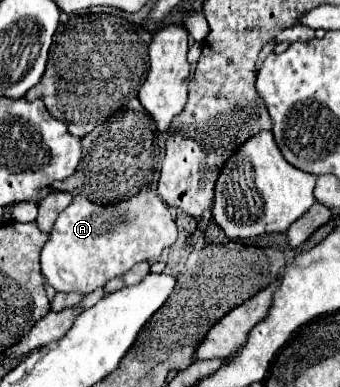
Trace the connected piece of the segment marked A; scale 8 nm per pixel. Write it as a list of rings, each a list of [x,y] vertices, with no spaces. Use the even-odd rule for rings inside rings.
[[[151,189],[111,205],[97,205],[75,195],[49,233],[49,241],[41,251],[41,271],[57,291],[87,295],[109,279],[123,275],[135,263],[157,259],[175,241],[177,225],[169,207]]]

